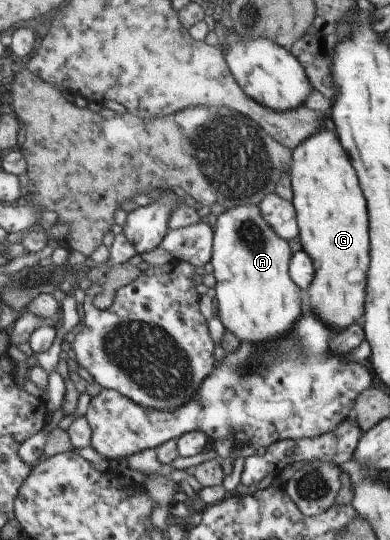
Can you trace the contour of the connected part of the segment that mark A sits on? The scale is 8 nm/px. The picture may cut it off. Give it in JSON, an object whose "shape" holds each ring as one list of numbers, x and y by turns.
{"shape":[[244,204,242,207,230,207,225,208,225,212,217,217,216,227,215,227,215,240,213,243,213,258,211,264,213,266,214,272,213,276,217,282,215,286,216,294,216,308,217,314,225,326,225,328,232,332,240,342,249,341,249,342,263,342,278,339,285,337,286,334,290,333,290,330,294,329,294,322,301,318,304,312,304,305,302,305,302,288,298,287,294,280,289,274,289,265,293,259,292,250,290,250,290,244,280,235,277,234,277,231,273,228,270,222,266,221,266,218,262,215,261,208,258,205]]}

